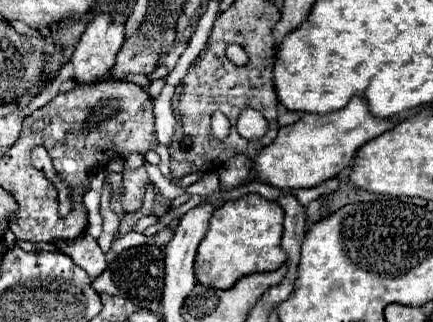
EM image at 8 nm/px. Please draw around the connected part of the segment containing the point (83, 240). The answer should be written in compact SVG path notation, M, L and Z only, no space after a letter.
M83 232L83 236L79 236L77 240L53 240L53 246L67 254L91 278L97 278L107 268L105 254L101 252L97 240L89 232Z

